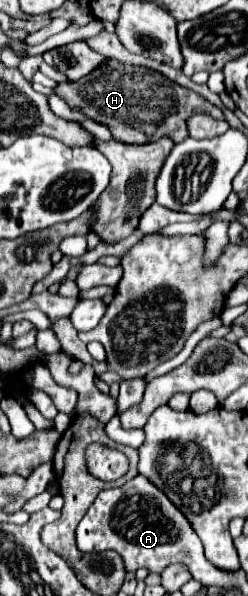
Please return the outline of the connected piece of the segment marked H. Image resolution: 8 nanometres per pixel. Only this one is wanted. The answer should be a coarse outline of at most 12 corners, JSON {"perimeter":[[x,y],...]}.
{"perimeter":[[109,59],[55,93],[117,141],[187,137],[219,107],[145,67]]}

